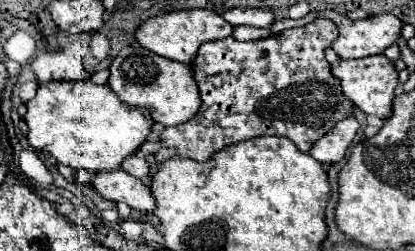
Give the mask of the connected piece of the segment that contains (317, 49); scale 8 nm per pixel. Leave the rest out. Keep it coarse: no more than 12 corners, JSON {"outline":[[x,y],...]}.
{"outline":[[331,20],[205,42],[203,104],[155,160],[207,162],[285,136],[299,150],[353,116],[325,50]]}

